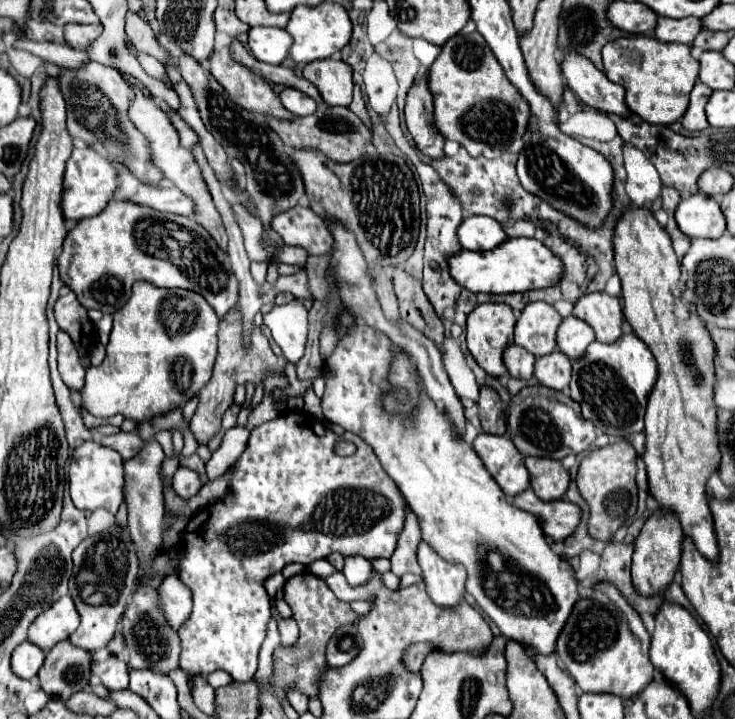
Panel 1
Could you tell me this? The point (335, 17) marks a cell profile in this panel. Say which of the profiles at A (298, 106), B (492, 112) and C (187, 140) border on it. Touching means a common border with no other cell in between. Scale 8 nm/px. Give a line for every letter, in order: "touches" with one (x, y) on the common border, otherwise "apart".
A: apart
B: apart
C: apart

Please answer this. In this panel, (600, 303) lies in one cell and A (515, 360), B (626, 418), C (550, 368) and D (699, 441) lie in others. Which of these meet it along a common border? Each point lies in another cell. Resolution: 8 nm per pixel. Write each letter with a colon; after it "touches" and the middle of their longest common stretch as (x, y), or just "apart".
A: apart
B: touches (608, 342)
C: apart
D: touches (622, 307)

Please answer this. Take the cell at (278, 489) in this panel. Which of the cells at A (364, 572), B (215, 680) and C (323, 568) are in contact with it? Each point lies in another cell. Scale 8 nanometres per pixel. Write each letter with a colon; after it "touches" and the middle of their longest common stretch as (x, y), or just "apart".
A: touches (358, 554)
B: touches (222, 670)
C: touches (316, 560)

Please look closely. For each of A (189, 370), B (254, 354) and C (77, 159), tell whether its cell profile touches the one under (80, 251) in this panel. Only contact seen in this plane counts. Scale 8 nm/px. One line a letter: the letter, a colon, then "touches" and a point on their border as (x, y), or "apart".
A: touches (170, 288)
B: touches (228, 312)
C: touches (100, 212)

